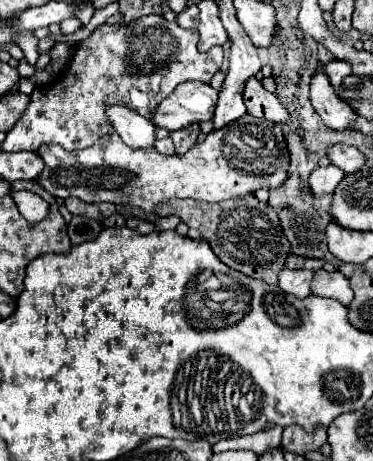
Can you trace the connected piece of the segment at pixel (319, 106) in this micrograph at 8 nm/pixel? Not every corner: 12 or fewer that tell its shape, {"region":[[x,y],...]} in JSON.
{"region":[[315,71],[311,103],[333,131],[347,131],[357,113]]}

